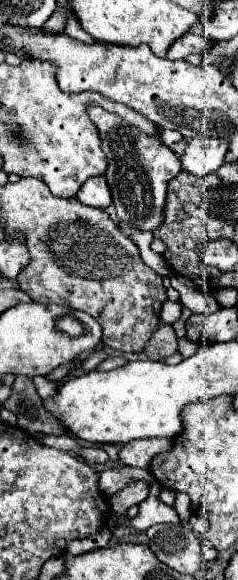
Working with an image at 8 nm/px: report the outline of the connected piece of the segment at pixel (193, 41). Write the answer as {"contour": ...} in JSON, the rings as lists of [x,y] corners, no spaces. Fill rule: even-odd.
{"contour":[[[188,32],[188,34],[184,34],[182,38],[178,38],[178,40],[168,48],[166,58],[168,58],[168,60],[182,60],[182,58],[194,54],[194,52],[202,54],[202,52],[206,50],[206,46],[208,46],[208,40],[206,40],[204,36],[196,36],[196,34],[192,34],[192,32]]]}

